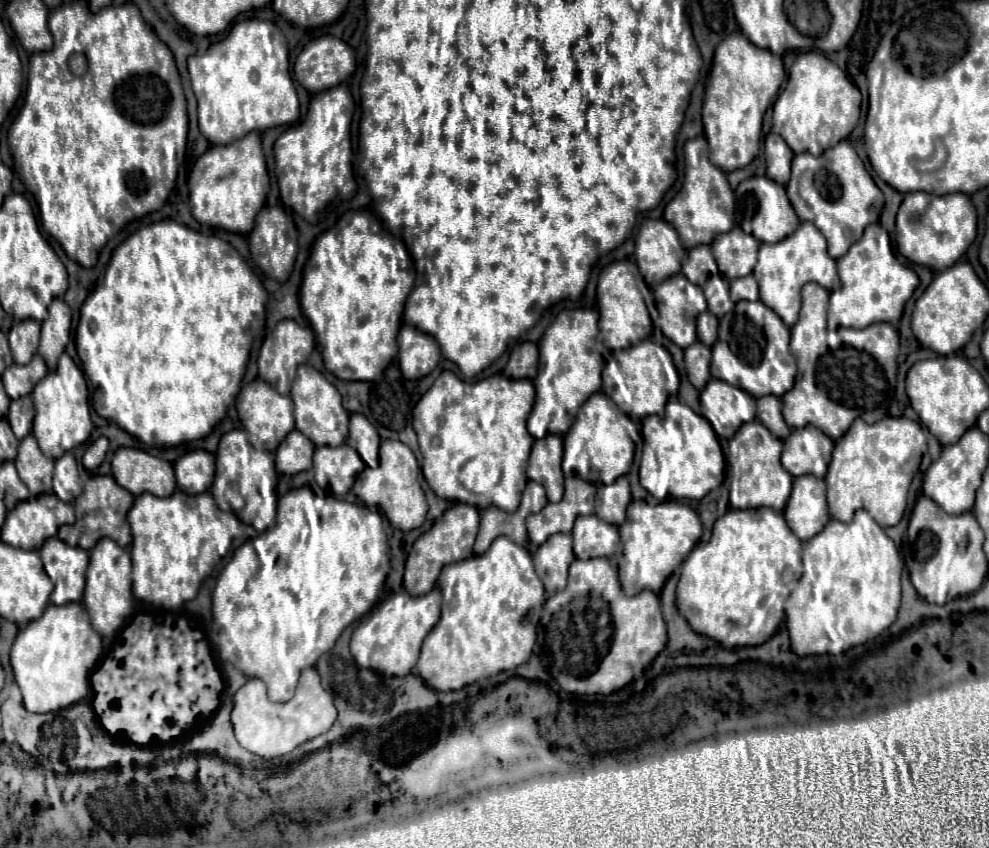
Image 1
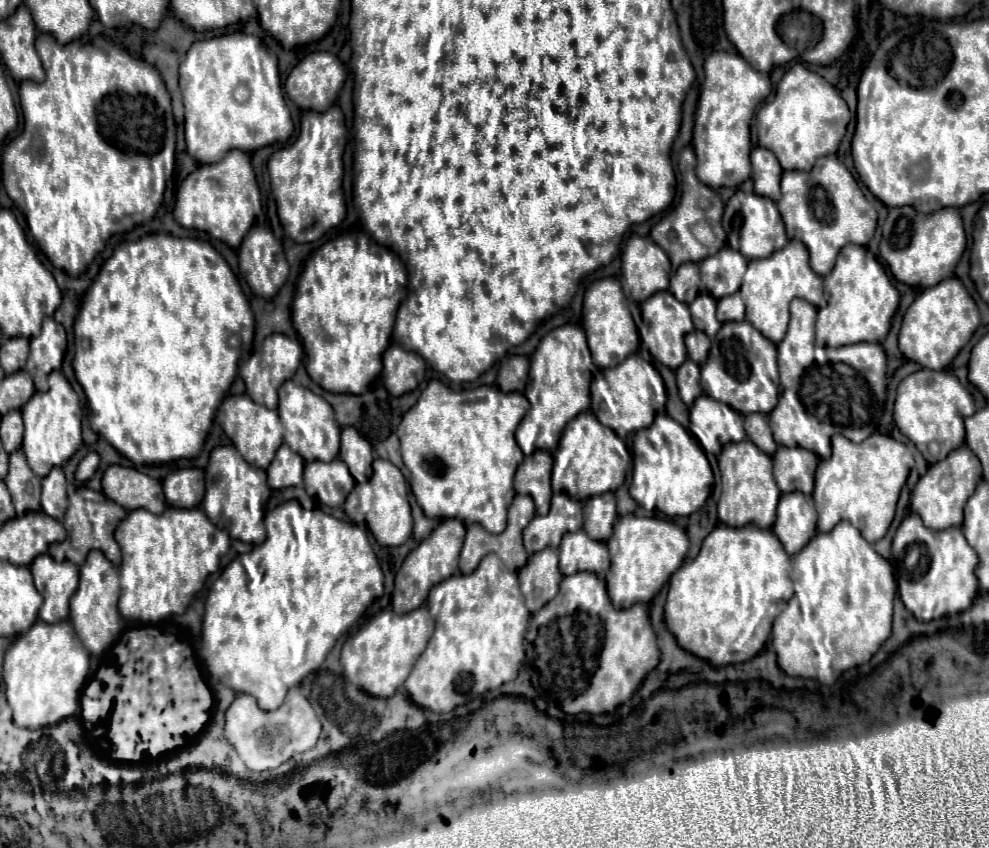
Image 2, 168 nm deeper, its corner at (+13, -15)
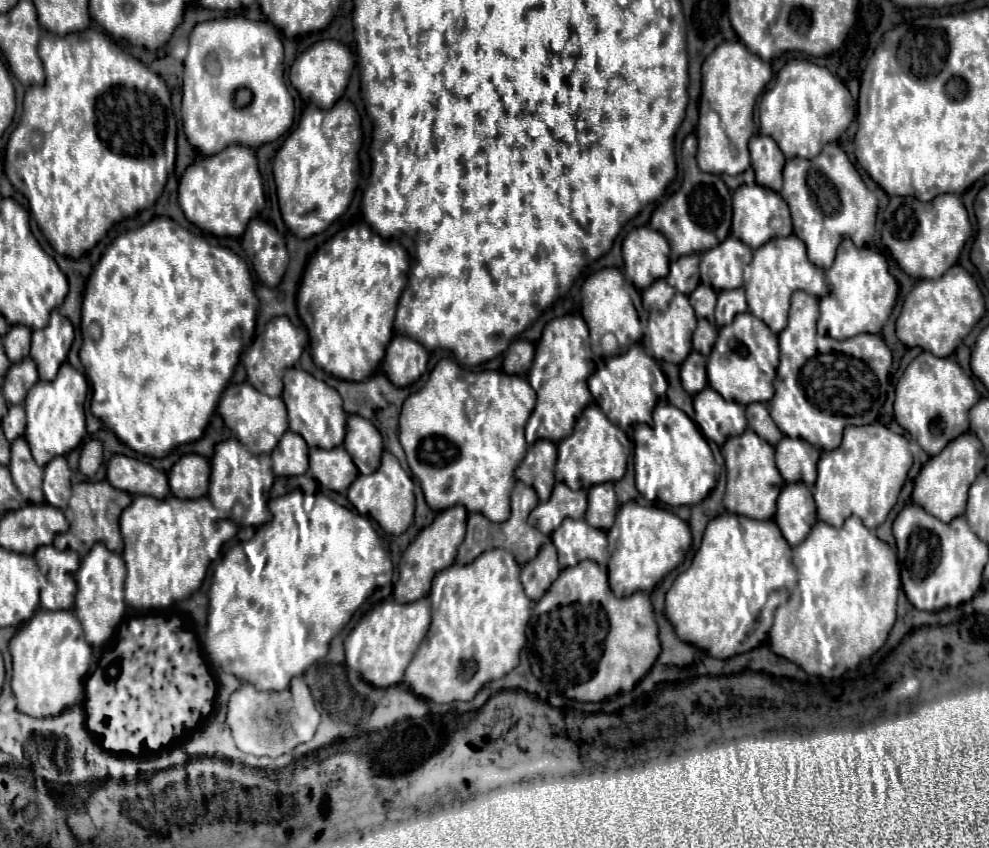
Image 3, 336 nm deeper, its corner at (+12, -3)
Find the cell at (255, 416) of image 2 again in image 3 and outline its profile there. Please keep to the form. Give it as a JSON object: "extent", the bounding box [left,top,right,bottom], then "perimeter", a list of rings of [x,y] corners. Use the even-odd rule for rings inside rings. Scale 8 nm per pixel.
{"extent":[219,382,287,454],"perimeter":[[[249,382],[229,384],[219,400],[219,414],[223,416],[227,428],[233,430],[237,440],[247,446],[253,454],[271,454],[277,440],[287,430],[287,412],[281,398],[271,398],[255,390]]]}

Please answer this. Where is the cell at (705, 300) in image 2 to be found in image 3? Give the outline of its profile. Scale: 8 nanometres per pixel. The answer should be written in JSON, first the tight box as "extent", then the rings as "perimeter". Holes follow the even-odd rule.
{"extent":[689,284,717,324],"perimeter":[[[699,284],[691,294],[689,294],[691,306],[697,314],[697,318],[705,318],[711,324],[715,324],[715,304],[717,304],[717,292],[711,286]]]}

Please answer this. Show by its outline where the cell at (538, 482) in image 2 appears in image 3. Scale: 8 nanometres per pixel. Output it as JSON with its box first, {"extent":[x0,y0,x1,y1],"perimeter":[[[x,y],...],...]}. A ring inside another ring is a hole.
{"extent":[515,440,557,502],"perimeter":[[[537,440],[537,444],[533,444],[527,450],[525,460],[519,464],[515,472],[517,480],[535,488],[539,502],[545,502],[551,496],[555,484],[553,478],[555,460],[557,460],[557,446],[551,440]]]}

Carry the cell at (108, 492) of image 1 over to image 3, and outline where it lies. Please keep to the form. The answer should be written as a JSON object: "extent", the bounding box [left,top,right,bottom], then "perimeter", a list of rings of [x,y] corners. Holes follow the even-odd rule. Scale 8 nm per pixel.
{"extent":[54,480,131,556],"perimeter":[[[107,480],[100,482],[84,481],[81,483],[73,492],[65,511],[66,518],[69,519],[69,530],[55,536],[54,547],[59,550],[71,549],[77,554],[85,556],[85,552],[89,552],[89,548],[99,540],[109,550],[121,552],[123,550],[123,538],[121,538],[121,532],[119,532],[119,516],[121,516],[123,508],[129,506],[131,496],[125,494],[125,492],[119,492]]]}

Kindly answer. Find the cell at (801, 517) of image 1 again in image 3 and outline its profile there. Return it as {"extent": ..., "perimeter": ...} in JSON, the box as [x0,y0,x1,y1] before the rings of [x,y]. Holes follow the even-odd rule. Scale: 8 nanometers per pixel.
{"extent":[775,482,817,546],"perimeter":[[[793,482],[783,486],[777,500],[775,522],[791,546],[797,546],[801,540],[805,540],[805,536],[817,522],[815,502],[807,484]]]}

